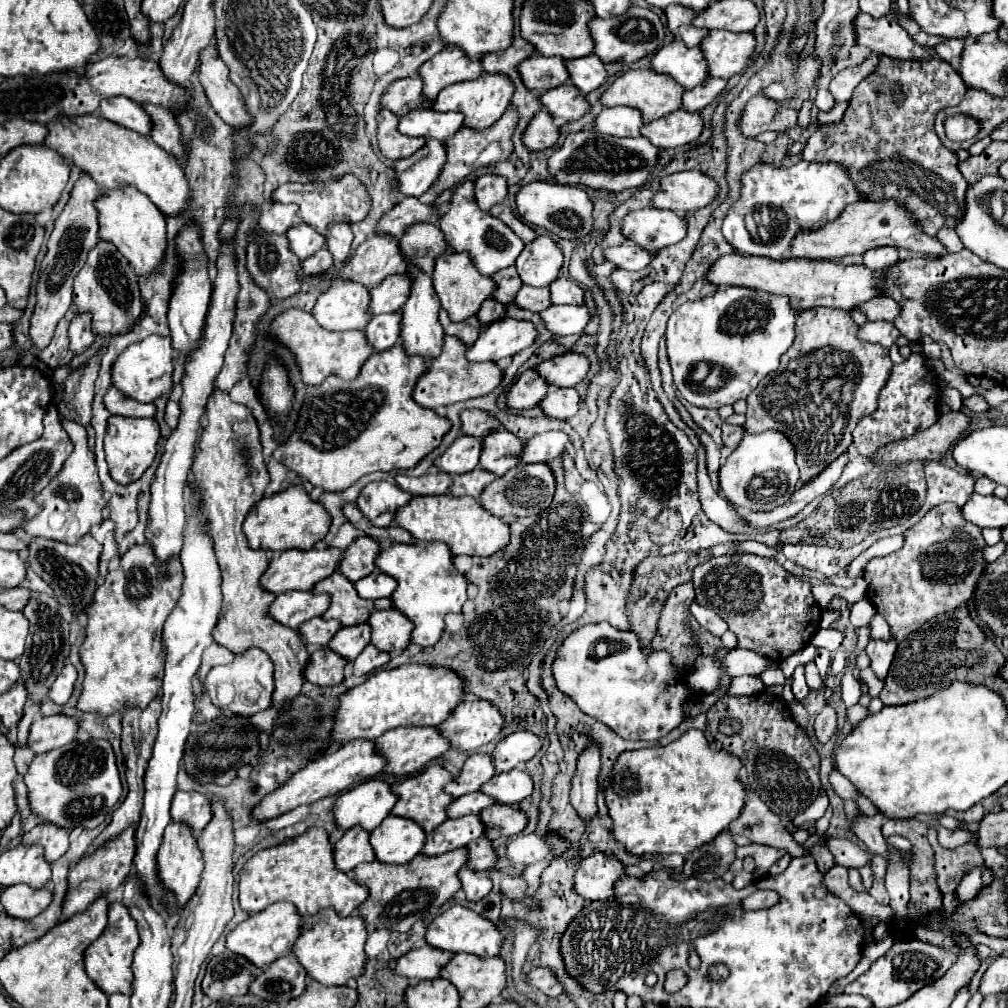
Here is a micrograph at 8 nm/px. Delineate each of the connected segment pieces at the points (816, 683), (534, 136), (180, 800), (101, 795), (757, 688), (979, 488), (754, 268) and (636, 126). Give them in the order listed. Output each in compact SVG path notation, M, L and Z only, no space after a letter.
M810 662L804 666L806 682L811 689L820 688L823 685L823 679L815 662Z
M542 108L542 112L538 112L538 116L534 116L534 120L530 122L530 128L526 130L524 142L528 144L530 150L546 150L552 148L560 138L560 128L554 124L552 114Z
M176 792L172 800L172 820L186 822L196 834L200 834L212 818L210 800L200 792Z
M88 740L88 742L70 742L62 748L38 754L24 782L28 786L28 800L32 810L44 820L58 824L62 828L96 828L104 822L106 814L114 810L122 794L122 784L116 768L114 750L106 740Z
M738 676L732 679L729 688L724 695L730 696L750 696L757 694L765 689L765 685L760 677L754 676Z
M978 478L976 486L974 486L974 492L982 494L982 496L988 496L988 494L994 492L994 488L996 488L996 484L990 478Z
M732 252L714 262L714 268L710 268L708 272L708 280L716 286L744 286L770 294L784 294L790 298L790 304L794 304L798 312L814 306L830 306L844 312L852 312L862 302L884 294L888 278L886 272L890 272L890 268L868 270L864 264L846 266L834 260L770 260L764 256L746 256Z
M618 106L618 108L602 110L602 114L596 118L594 126L602 134L622 136L622 138L624 136L638 138L640 136L640 128L644 126L644 120L642 120L642 112L640 110L628 108L628 106Z

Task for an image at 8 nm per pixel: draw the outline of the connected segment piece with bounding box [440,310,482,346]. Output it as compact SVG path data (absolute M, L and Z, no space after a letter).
M440 310L440 324L444 328L444 334L450 334L450 336L456 336L460 338L464 344L472 346L476 342L476 338L480 336L480 330L482 330L482 324L478 320L478 316L472 316L470 320L464 320L464 322L452 322L448 318L448 314L444 310Z

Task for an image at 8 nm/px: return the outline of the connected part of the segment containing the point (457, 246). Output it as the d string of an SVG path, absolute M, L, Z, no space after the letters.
M472 180L462 182L454 190L450 212L440 218L440 228L446 236L446 242L456 252L464 252L464 250L470 252L470 258L474 260L476 268L486 276L492 276L494 272L498 272L506 266L512 266L524 248L524 242L502 220L494 218L490 212L480 210L480 206L474 200L474 182Z

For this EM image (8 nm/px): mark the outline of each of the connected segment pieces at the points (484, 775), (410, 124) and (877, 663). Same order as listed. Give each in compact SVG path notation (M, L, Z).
M470 754L470 758L462 766L460 776L452 780L450 784L446 784L446 792L450 792L456 798L476 792L494 774L496 774L496 768L494 768L494 760L490 754Z
M414 110L410 116L402 116L398 130L406 136L422 136L426 140L450 140L460 128L464 128L464 116L460 112L436 112Z
M872 640L866 648L866 654L870 658L870 668L874 670L874 674L884 680L892 660L894 660L894 652L896 652L896 642L882 642L882 640Z

